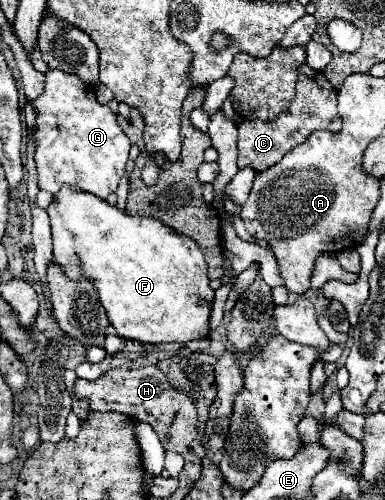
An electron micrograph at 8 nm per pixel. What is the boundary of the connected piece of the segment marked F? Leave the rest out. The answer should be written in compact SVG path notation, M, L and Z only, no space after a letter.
M62 188L62 192L48 206L54 240L54 260L64 268L70 278L90 278L100 294L100 302L114 324L118 336L140 340L144 344L200 340L208 336L208 322L214 302L214 290L206 274L204 254L192 238L186 238L158 220L128 216L126 212L110 206L106 200L78 192L76 188Z

